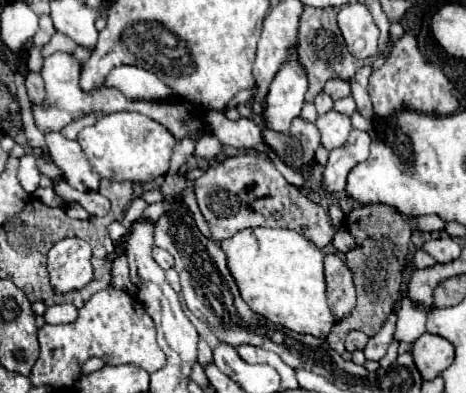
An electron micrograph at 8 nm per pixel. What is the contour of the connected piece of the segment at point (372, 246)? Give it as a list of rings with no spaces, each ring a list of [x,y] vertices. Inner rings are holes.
[[[369,204],[349,210],[345,216],[345,226],[355,240],[355,248],[345,254],[345,264],[349,266],[357,290],[357,306],[343,322],[337,322],[327,342],[333,350],[343,354],[343,342],[351,330],[361,330],[367,336],[375,336],[385,324],[387,316],[393,312],[397,298],[403,290],[403,262],[409,254],[411,226],[403,214],[399,214],[389,204]]]

